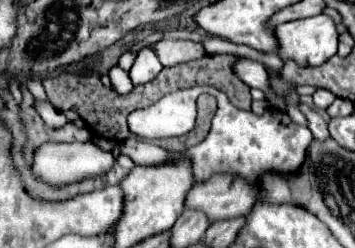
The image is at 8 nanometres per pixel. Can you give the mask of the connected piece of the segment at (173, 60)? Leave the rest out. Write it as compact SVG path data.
M160 39L144 47L152 49L158 55L162 67L172 67L172 65L180 65L180 63L188 63L188 61L206 57L204 45L192 39Z

